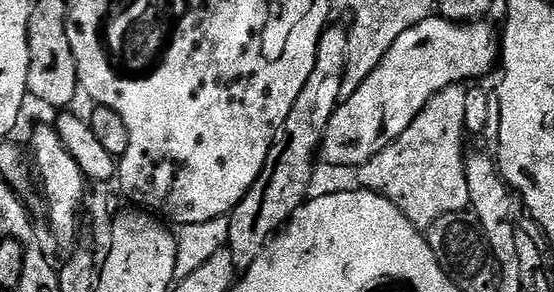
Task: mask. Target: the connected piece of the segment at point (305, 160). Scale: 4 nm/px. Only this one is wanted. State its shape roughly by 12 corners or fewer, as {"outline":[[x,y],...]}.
{"outline":[[330,26],[264,170],[230,213],[235,269],[306,203],[344,99],[350,34]]}

